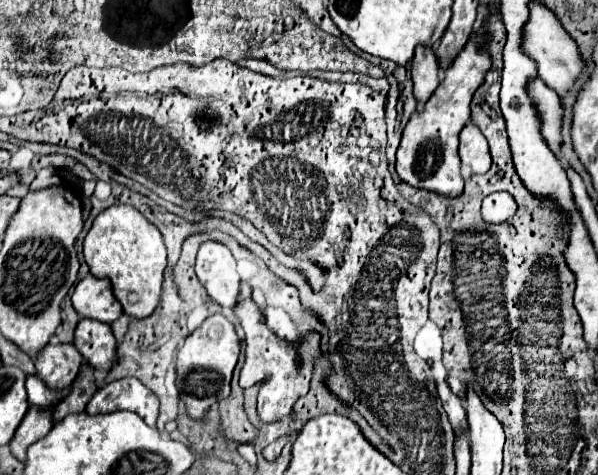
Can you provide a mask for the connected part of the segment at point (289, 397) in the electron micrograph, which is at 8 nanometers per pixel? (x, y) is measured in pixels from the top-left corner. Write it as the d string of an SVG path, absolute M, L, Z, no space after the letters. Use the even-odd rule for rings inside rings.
M240 295L236 307L232 307L232 313L240 319L240 323L244 323L244 331L246 331L246 363L240 371L240 387L262 383L258 393L258 415L262 423L274 423L290 415L294 403L308 393L314 363L316 359L322 357L322 347L320 347L322 337L320 333L310 331L306 337L302 337L298 345L288 343L266 325L264 311L252 297Z

